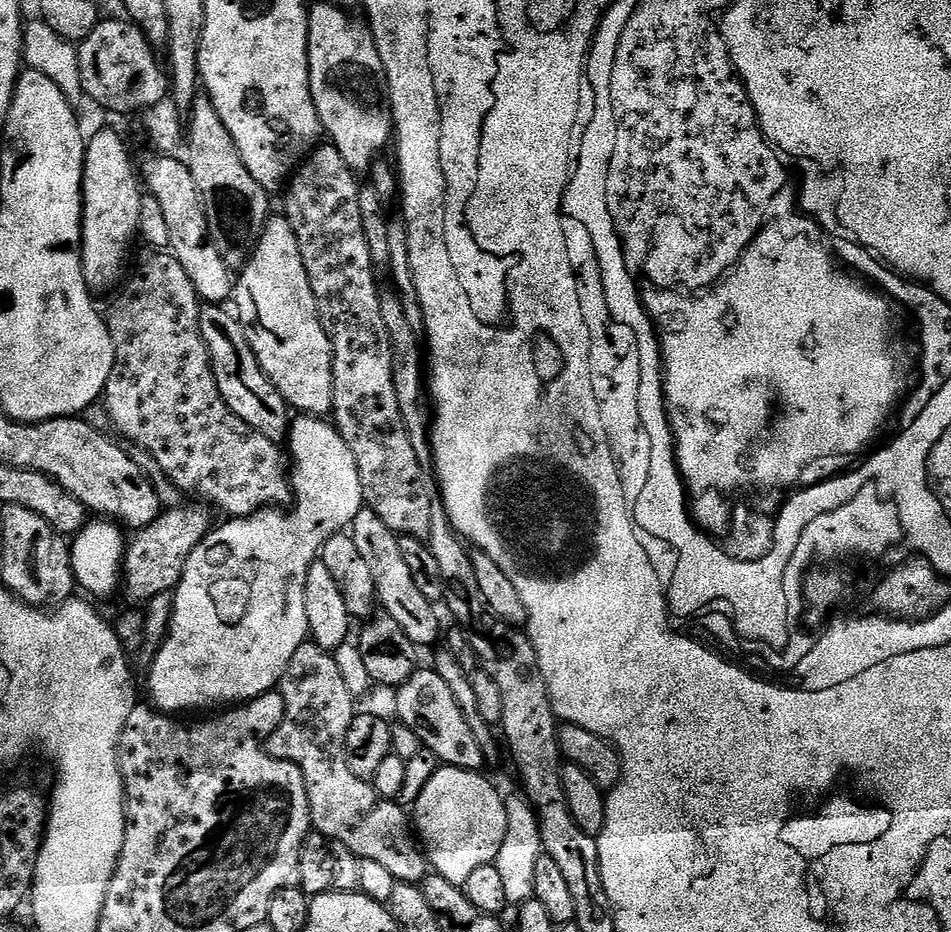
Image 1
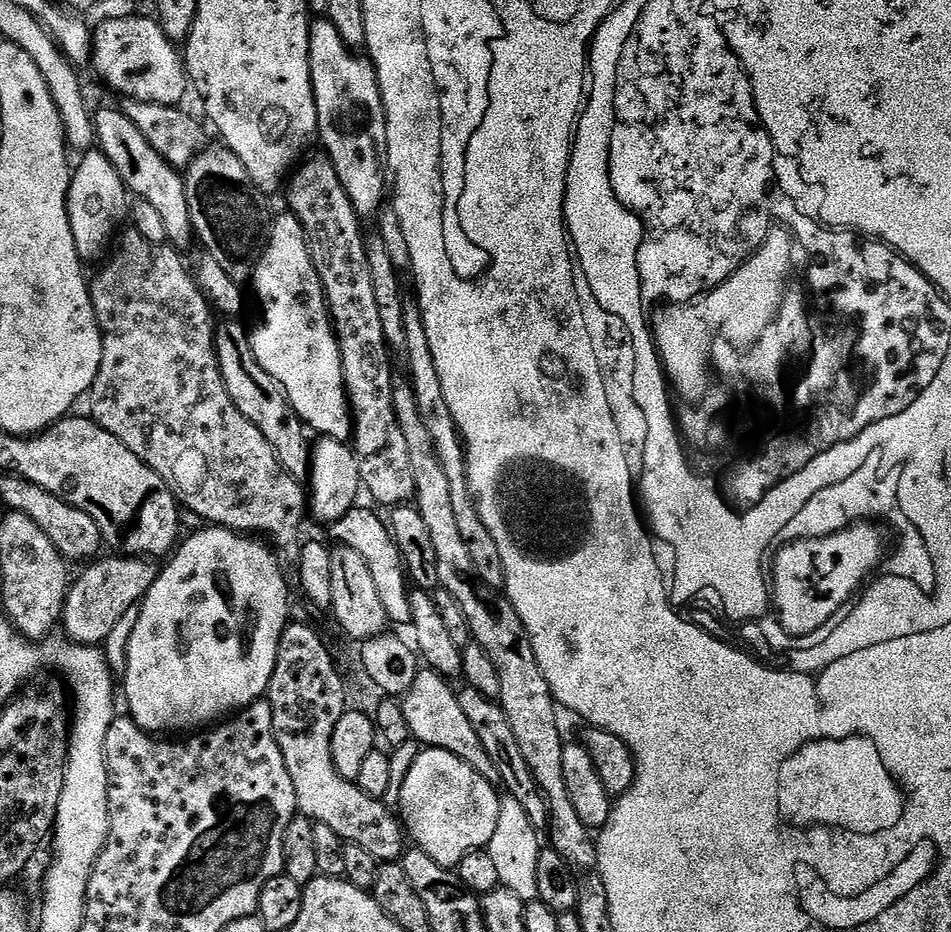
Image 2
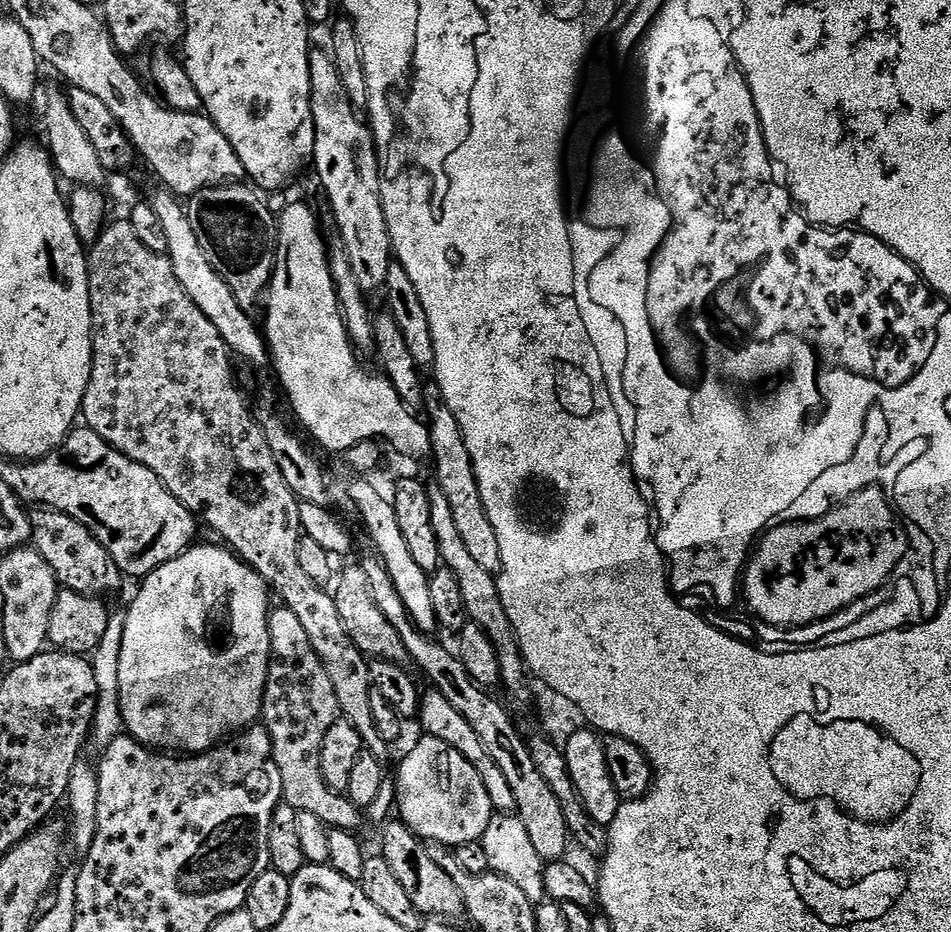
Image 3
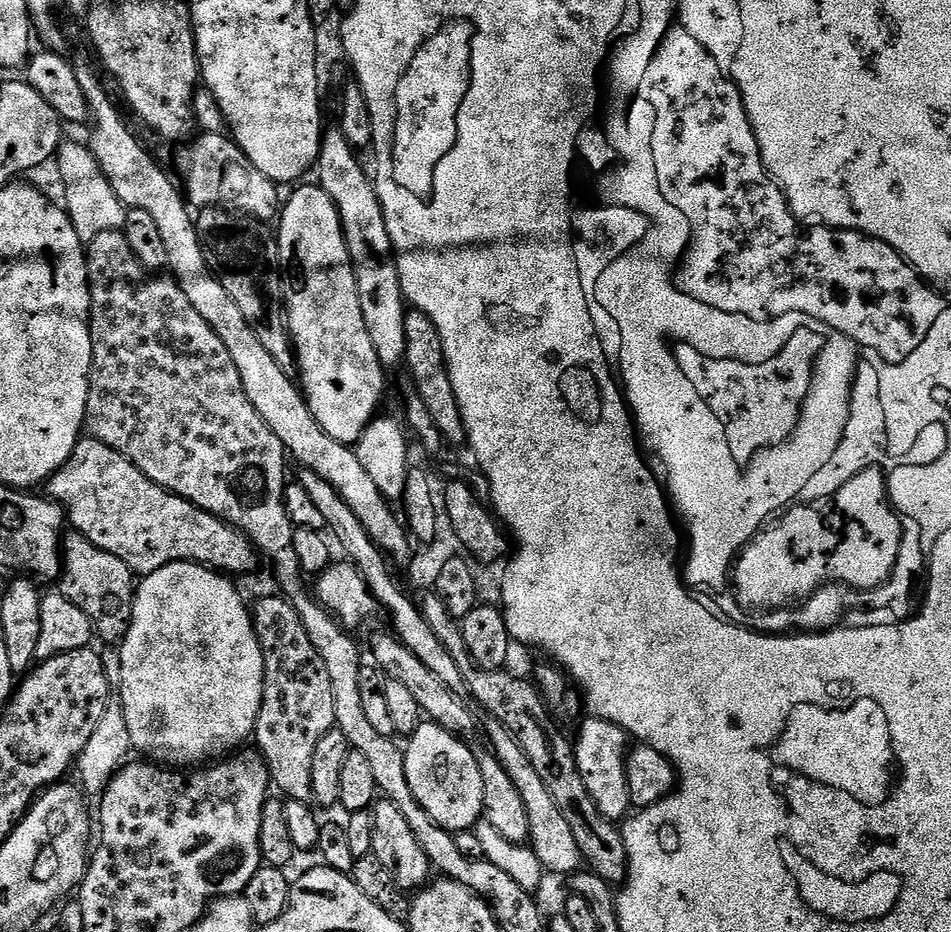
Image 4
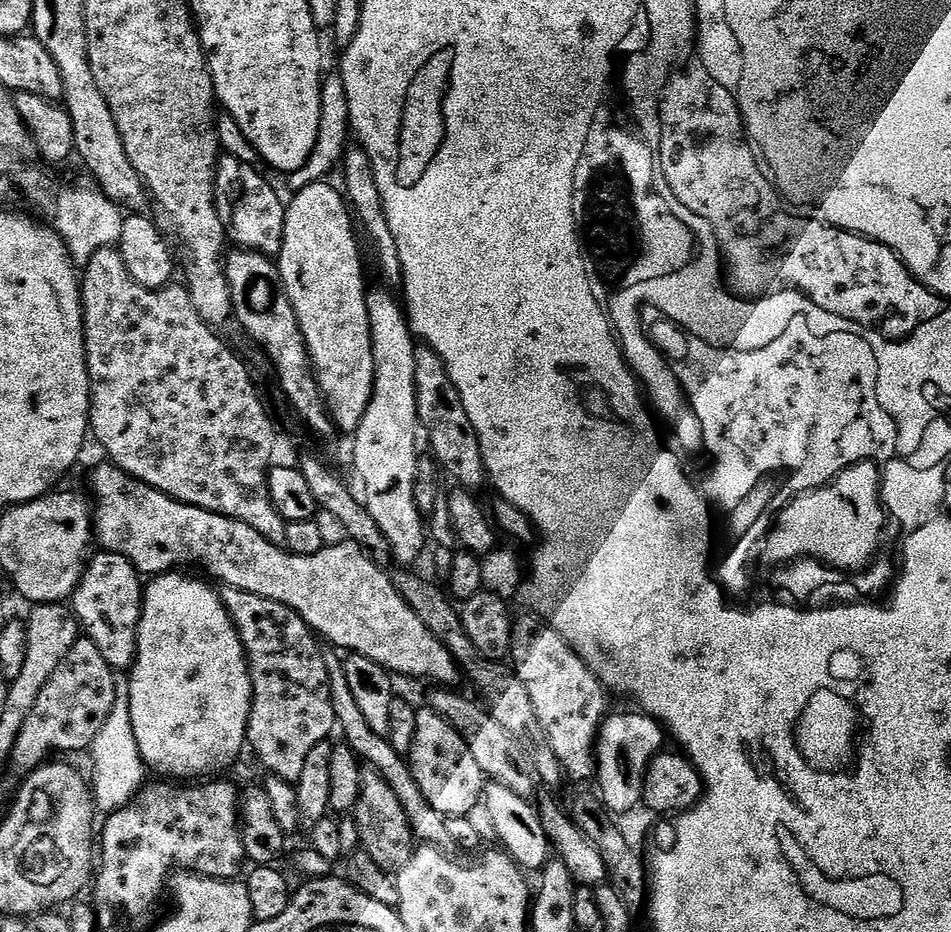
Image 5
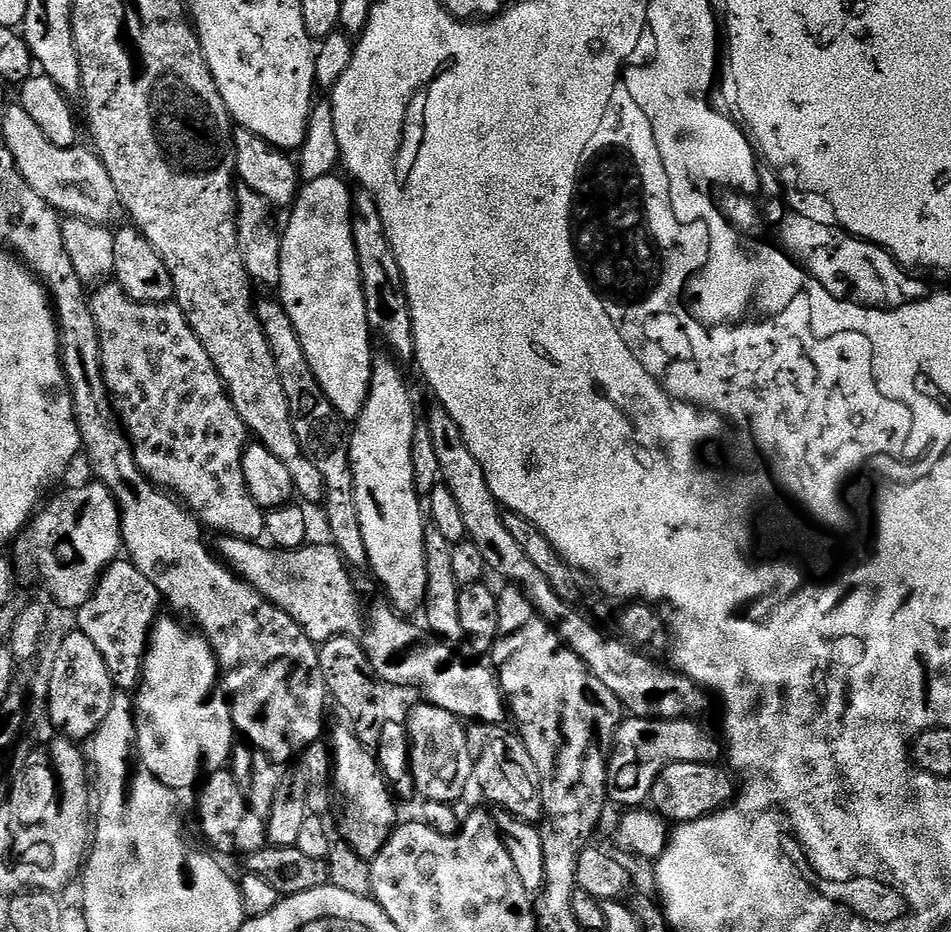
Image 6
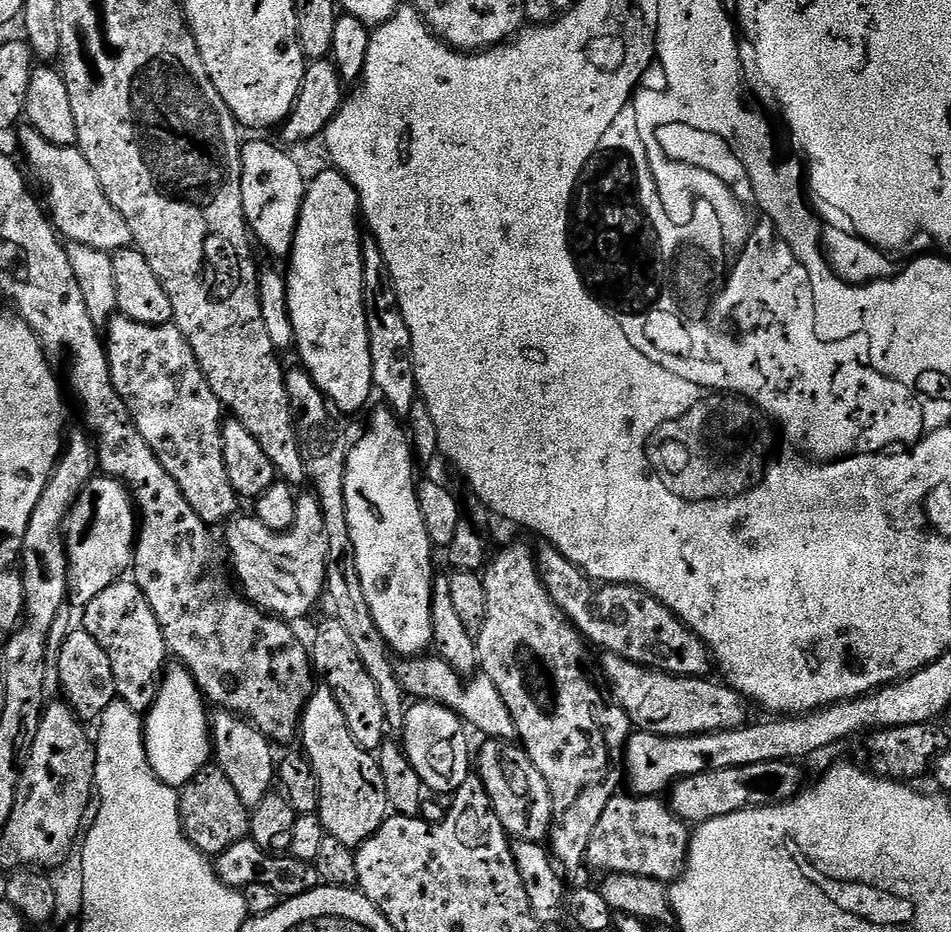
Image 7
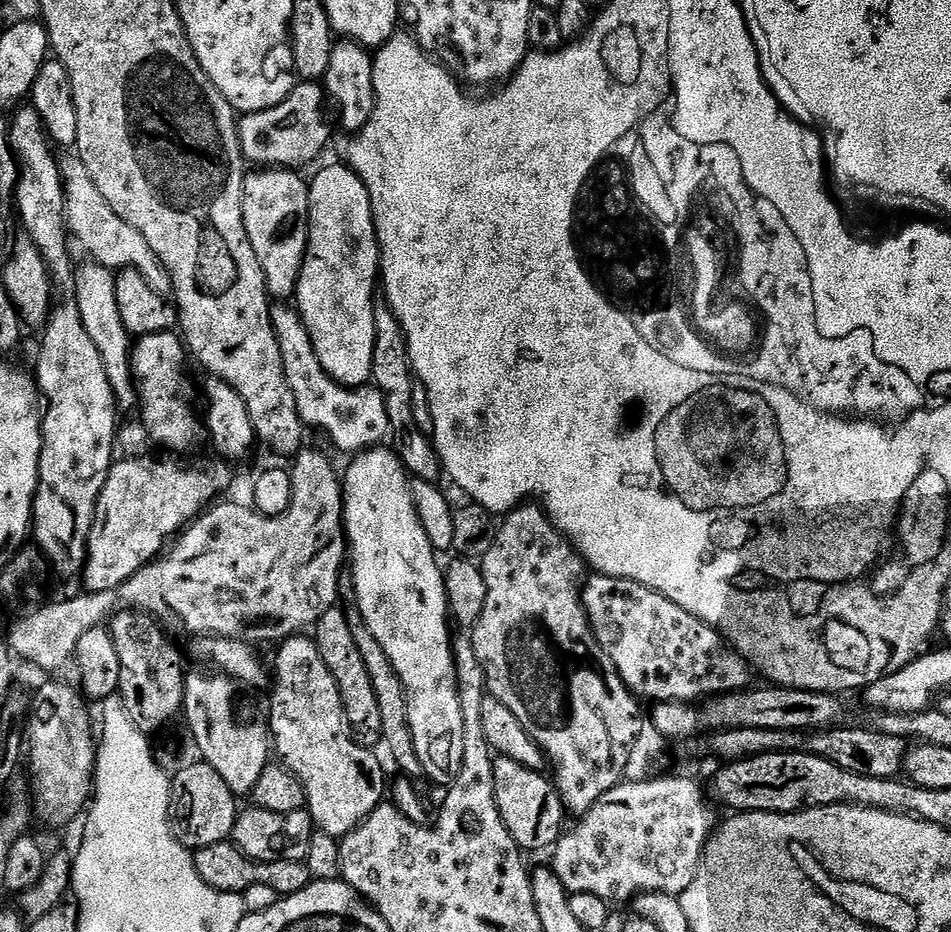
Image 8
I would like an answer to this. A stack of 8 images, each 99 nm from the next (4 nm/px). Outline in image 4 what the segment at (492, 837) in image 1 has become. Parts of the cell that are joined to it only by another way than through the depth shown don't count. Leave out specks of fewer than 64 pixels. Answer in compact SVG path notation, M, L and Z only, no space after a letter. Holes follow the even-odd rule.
M424 722L413 736L407 737L404 748L406 782L410 782L414 798L418 798L418 806L422 806L438 826L453 834L475 829L484 815L482 770L478 770L472 748L464 743L461 737L447 732L439 724Z

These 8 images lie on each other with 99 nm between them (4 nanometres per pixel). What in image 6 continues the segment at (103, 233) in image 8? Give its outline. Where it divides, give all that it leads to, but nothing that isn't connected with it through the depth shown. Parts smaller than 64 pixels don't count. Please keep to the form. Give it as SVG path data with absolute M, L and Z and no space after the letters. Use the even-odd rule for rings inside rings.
M19 104L9 105L2 116L2 136L5 139L2 140L3 147L10 150L22 178L30 182L30 190L37 191L42 198L46 198L51 208L65 217L105 226L116 226L121 223L120 216L125 215L125 210L120 204L118 190L114 190L114 182L95 151L86 150L83 146L54 146L45 134L44 128L38 126L34 118L31 118Z

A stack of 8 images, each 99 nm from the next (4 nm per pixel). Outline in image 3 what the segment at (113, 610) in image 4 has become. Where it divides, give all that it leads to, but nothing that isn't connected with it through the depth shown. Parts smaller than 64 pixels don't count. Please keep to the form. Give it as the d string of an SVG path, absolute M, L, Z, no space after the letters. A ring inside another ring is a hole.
M37 507L31 513L32 539L31 543L50 562L50 570L54 570L57 580L69 592L85 594L104 594L112 592L122 581L122 573L118 565L110 558L106 546L82 526L70 514L62 514L53 508Z

